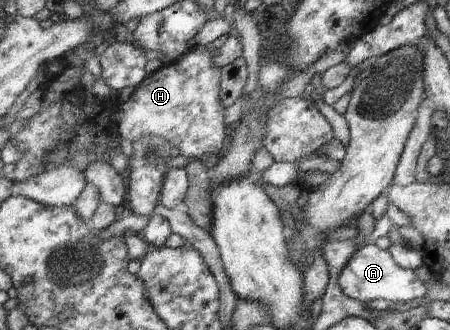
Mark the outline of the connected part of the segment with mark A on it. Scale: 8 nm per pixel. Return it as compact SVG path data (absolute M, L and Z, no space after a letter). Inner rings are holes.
M365 243L353 255L353 258L344 266L339 277L339 284L343 292L352 299L362 303L381 298L389 304L393 302L410 302L415 298L423 298L427 294L425 284L419 281L414 269L404 269L393 258L388 249L381 249L375 243Z

